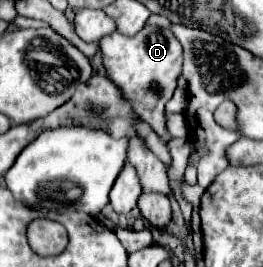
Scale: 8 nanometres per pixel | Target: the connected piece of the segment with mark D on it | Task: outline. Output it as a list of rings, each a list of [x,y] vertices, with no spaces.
[[[146,25],[134,37],[114,31],[102,37],[100,51],[108,79],[112,79],[122,89],[136,113],[140,113],[140,117],[158,133],[162,143],[166,143],[170,135],[166,131],[164,105],[172,99],[184,63],[184,51],[176,35],[170,29],[160,29],[154,25]]]

